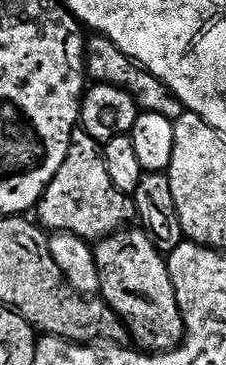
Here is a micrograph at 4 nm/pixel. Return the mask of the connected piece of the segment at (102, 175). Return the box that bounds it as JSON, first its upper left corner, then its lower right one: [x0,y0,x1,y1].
[37,128,136,244]

